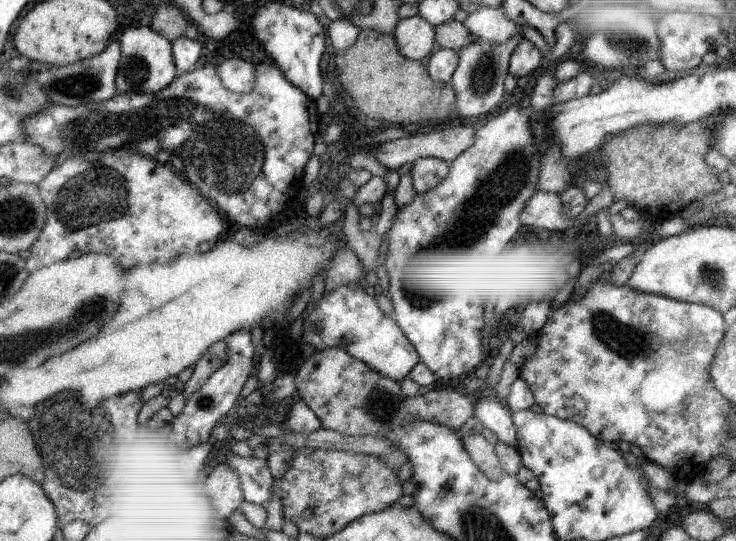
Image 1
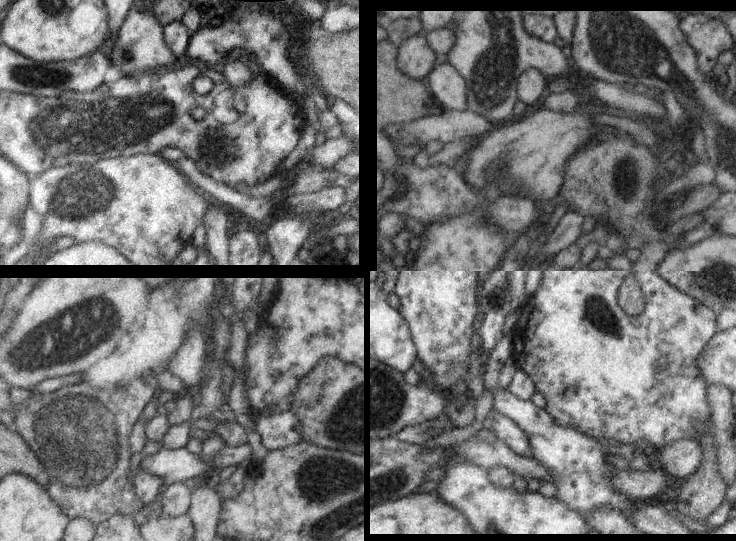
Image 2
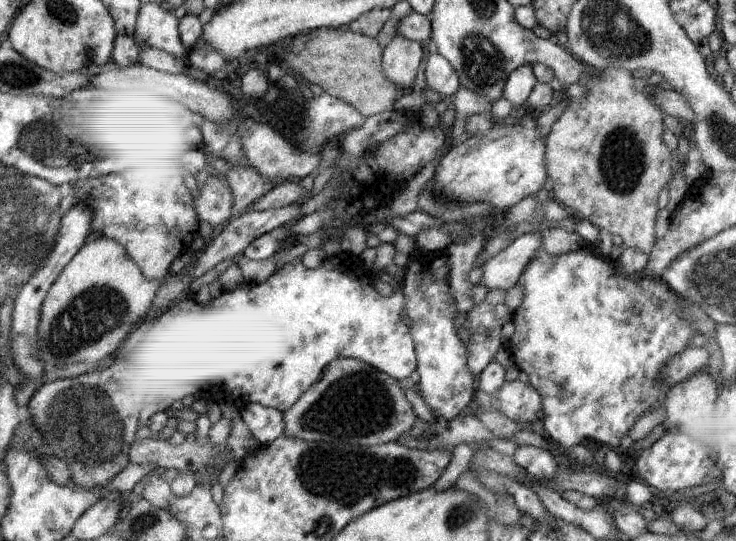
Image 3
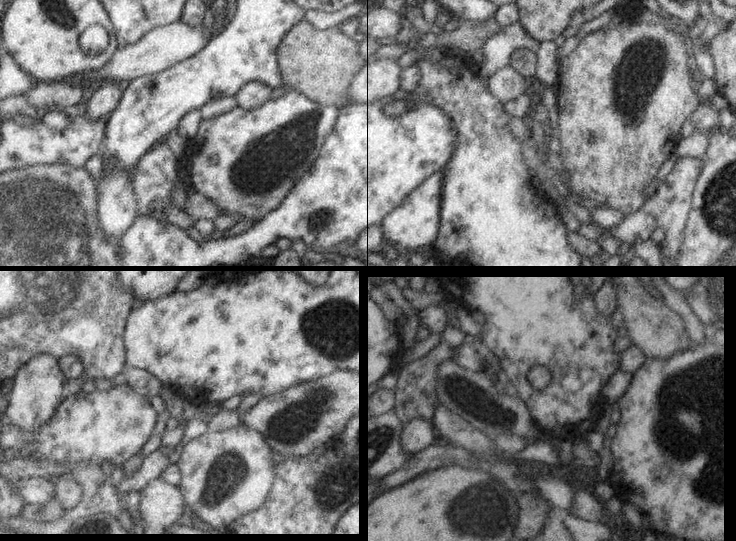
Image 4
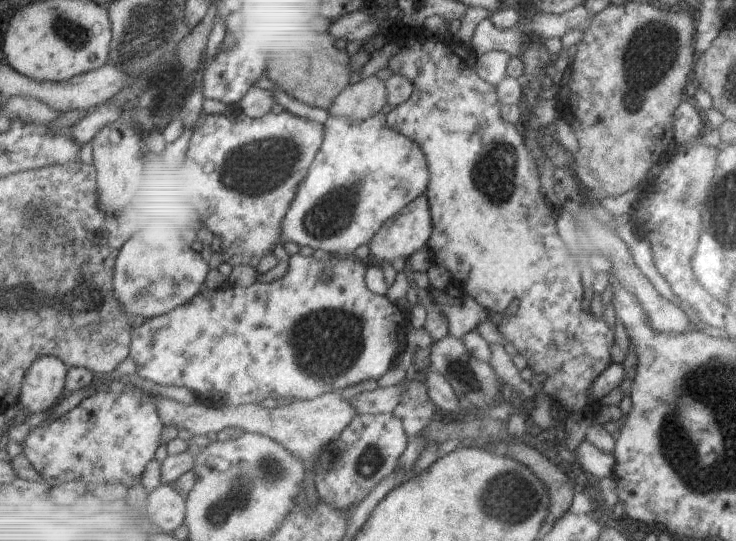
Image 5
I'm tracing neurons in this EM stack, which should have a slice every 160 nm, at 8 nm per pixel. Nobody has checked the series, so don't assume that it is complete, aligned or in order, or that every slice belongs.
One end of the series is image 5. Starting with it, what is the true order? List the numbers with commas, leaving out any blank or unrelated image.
5, 4, 3, 2, 1

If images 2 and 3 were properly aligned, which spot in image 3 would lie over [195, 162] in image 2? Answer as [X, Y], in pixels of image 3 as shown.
[205, 168]

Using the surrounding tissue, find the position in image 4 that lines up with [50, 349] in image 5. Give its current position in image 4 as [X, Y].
[40, 342]

